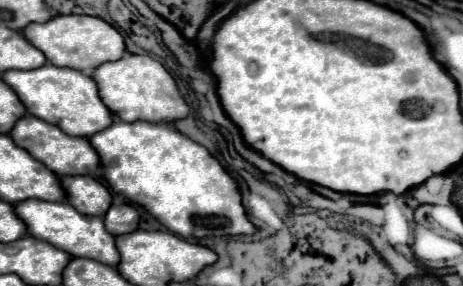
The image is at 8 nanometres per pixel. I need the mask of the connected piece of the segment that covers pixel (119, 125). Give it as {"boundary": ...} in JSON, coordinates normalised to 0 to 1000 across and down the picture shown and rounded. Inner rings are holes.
{"boundary":[[[251,416],[233,451],[194,479],[220,556],[238,654],[307,717],[359,801],[389,829],[544,822],[557,794],[536,766],[514,633],[488,605],[445,514],[359,430],[272,430]]]}

